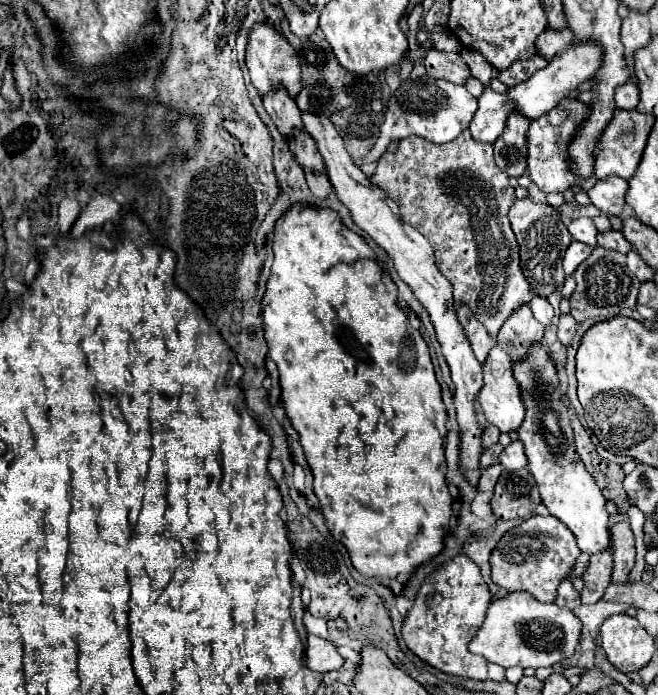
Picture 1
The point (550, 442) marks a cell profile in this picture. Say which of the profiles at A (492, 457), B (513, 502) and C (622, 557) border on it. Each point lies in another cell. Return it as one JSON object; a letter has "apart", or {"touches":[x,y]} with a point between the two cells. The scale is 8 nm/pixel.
{"A":"apart","B":{"touches":[535,481]},"C":{"touches":[611,540]}}

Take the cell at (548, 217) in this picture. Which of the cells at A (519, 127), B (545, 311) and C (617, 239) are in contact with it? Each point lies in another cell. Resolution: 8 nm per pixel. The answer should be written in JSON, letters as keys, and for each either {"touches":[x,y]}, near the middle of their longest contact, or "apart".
{"A":"apart","B":{"touches":[540,295]},"C":"apart"}

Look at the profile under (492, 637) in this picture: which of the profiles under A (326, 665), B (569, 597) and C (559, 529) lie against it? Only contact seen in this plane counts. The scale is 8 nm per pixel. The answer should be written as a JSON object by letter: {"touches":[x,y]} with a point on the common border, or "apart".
{"A":"apart","B":{"touches":[563,606]},"C":{"touches":[532,596]}}

